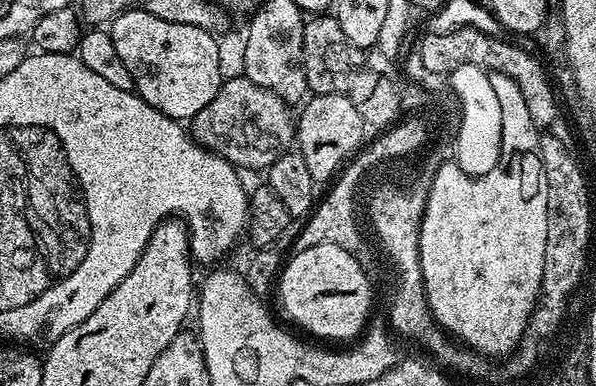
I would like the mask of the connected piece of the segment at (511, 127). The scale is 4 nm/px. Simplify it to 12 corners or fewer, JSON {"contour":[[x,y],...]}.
{"contour":[[489,72],[501,159],[430,181],[435,322],[487,357],[521,341],[548,241],[540,128]]}

